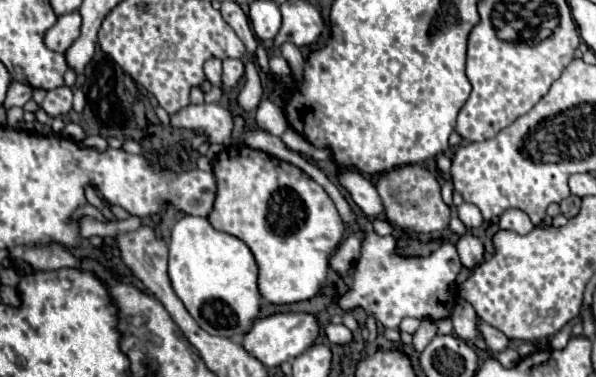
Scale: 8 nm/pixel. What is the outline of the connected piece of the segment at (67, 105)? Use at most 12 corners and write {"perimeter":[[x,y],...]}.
{"perimeter":[[68,86],[50,90],[42,102],[48,116],[62,116],[72,110]]}

